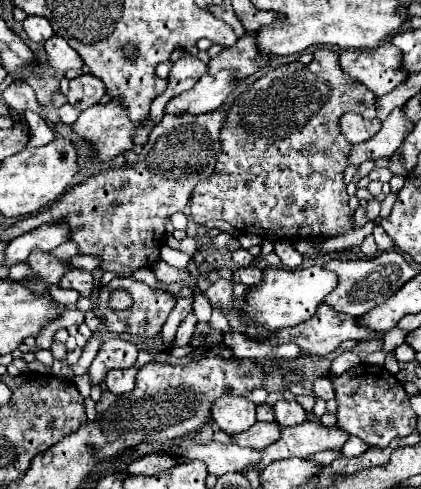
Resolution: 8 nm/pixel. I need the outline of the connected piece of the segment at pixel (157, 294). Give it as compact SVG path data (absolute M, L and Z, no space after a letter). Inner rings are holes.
M114 278L110 284L106 284L102 290L100 290L100 298L98 298L98 304L100 304L100 310L102 310L102 318L106 320L106 328L110 332L116 332L116 334L122 334L122 332L132 332L132 334L148 334L148 336L154 336L162 330L162 324L166 322L170 310L174 308L176 300L162 292L162 290L156 290L156 288L150 288L146 282L140 282L140 280L134 280L134 278ZM114 288L120 288L120 290L126 290L130 296L132 296L132 306L126 308L126 310L114 310L110 308L110 296L114 292Z

